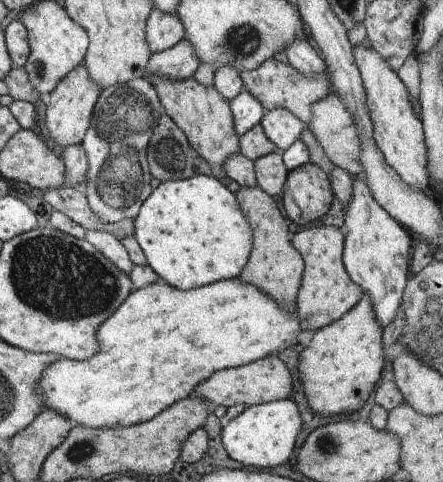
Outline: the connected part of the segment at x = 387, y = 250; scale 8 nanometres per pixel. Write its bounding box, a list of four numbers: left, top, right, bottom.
[342,175,411,328]

